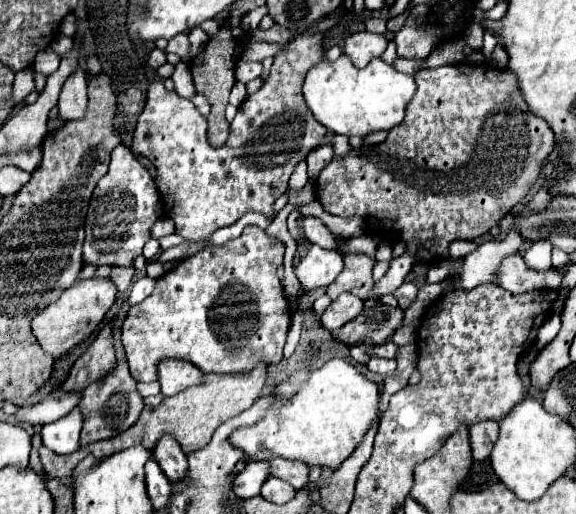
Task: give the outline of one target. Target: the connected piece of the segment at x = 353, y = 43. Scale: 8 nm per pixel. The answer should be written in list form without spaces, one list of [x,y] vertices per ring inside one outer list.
[[[359,31],[353,33],[347,41],[345,41],[345,55],[349,55],[349,59],[353,61],[355,67],[365,67],[371,59],[381,57],[383,51],[387,49],[387,37],[385,35],[377,35],[377,33],[369,33],[369,31]]]

